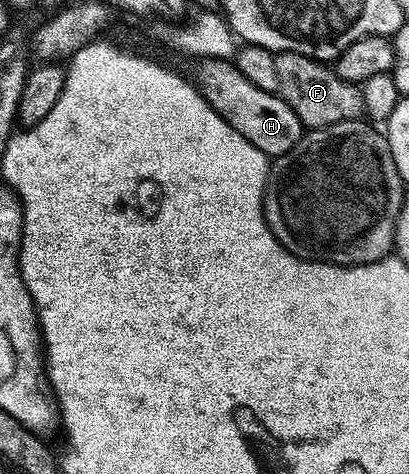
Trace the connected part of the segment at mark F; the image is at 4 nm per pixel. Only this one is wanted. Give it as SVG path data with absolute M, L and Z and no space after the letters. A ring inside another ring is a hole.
M276 52L278 95L308 129L324 128L342 120L358 120L364 115L360 85L351 84L336 74L334 67L305 54Z

